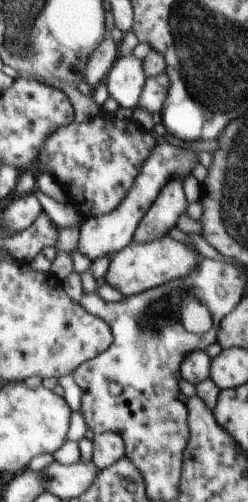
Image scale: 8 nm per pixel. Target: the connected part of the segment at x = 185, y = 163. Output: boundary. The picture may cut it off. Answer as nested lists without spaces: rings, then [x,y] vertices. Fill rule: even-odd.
[[[170,143],[157,144],[150,156],[143,162],[143,167],[139,170],[134,184],[118,208],[111,213],[100,215],[98,218],[87,218],[81,224],[77,249],[94,262],[97,258],[111,257],[114,253],[126,248],[133,242],[138,224],[152,203],[158,198],[163,187],[174,179],[183,182],[191,174],[197,162],[199,162],[198,156],[194,151]]]

